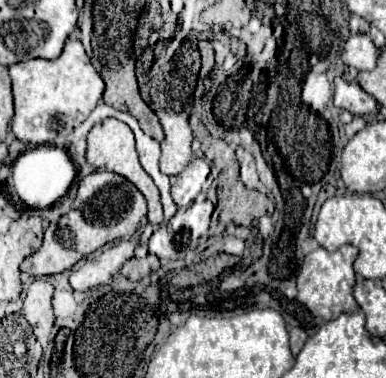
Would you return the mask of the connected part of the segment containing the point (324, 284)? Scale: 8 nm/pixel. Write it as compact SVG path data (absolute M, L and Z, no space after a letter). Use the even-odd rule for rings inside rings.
M344 245L338 251L326 251L324 247L314 249L304 257L304 265L298 275L298 301L308 307L314 317L322 317L324 321L332 321L342 313L356 313L358 305L352 297L352 287L356 283L356 275L352 263L356 261L358 251L352 245Z

